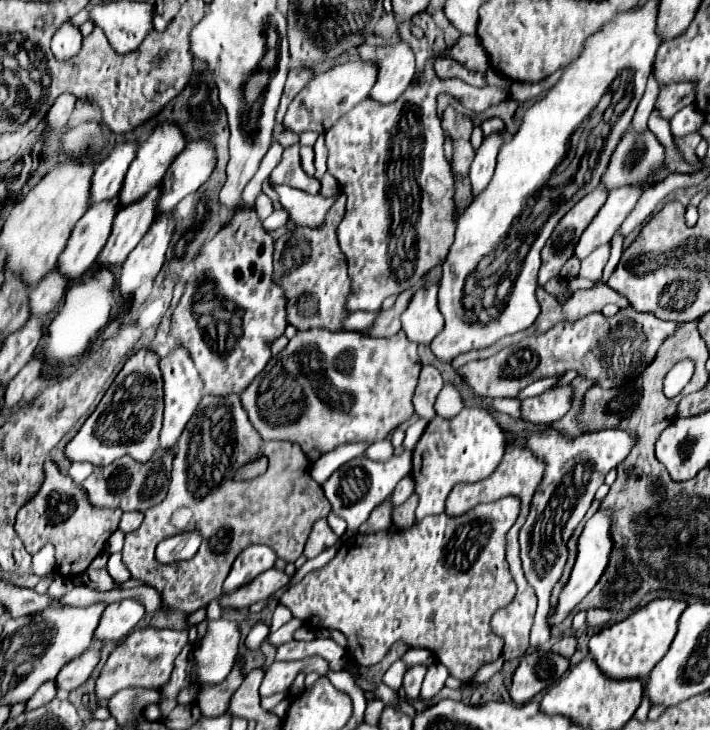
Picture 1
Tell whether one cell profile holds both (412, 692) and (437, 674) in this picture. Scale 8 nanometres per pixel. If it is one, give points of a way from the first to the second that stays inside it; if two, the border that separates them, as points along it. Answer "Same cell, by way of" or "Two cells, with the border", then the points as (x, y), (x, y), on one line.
Two cells, with the border (420, 698), (420, 690), (425, 675), (427, 674), (428, 666)

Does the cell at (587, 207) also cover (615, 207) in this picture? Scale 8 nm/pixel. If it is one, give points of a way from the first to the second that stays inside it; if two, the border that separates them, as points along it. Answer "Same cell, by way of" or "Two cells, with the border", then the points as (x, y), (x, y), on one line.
Two cells, with the border (573, 256), (581, 235), (597, 216), (601, 207), (607, 202), (608, 192)

